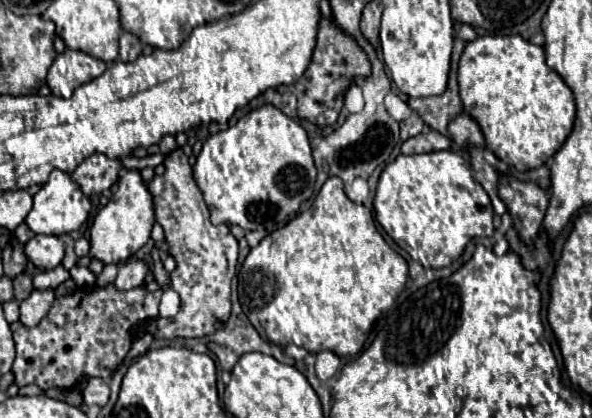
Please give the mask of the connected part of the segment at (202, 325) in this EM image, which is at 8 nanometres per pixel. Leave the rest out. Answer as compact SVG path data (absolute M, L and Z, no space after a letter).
M177 147L171 151L163 165L163 177L153 177L149 189L155 199L157 223L165 229L169 253L177 261L177 269L171 273L171 289L175 289L181 297L181 311L171 319L157 317L149 321L147 331L159 339L205 337L229 319L231 279L236 276L239 244L227 225L213 225L209 221L209 209L193 179L193 171L183 149Z

